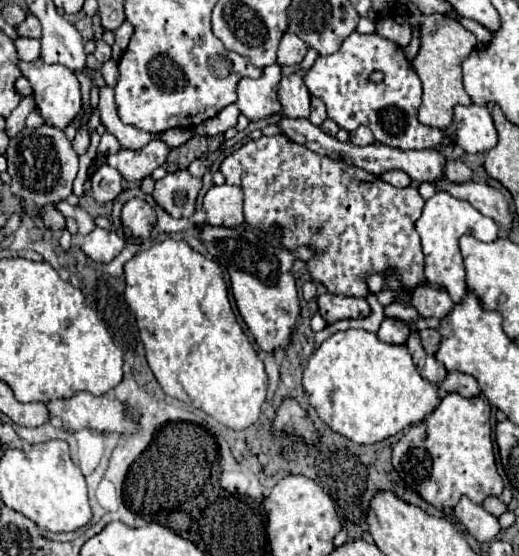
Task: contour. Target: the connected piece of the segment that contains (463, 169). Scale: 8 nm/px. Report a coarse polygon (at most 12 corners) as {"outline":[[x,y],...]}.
{"outline":[[447,160],[445,178],[463,184],[473,170],[461,160]]}

